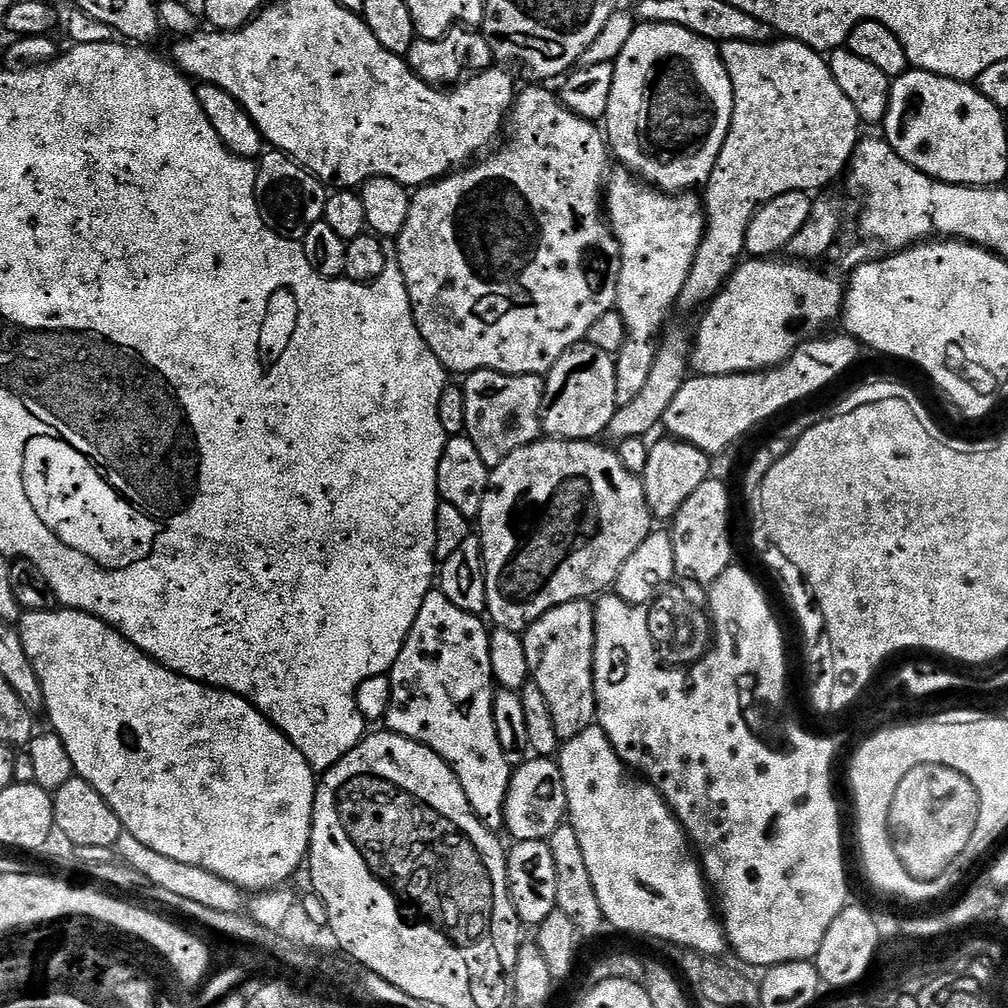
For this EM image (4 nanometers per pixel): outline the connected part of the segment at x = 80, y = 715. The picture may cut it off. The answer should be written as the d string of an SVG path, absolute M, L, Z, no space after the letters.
M63 606L54 607L45 612L25 611L18 621L22 646L26 646L30 666L34 666L34 674L38 674L38 682L44 695L44 712L50 723L51 731L62 738L62 746L70 753L73 773L79 779L90 782L102 798L118 814L125 832L129 832L139 842L145 843L151 850L175 862L189 863L190 866L201 867L210 874L225 879L234 887L248 894L281 887L296 871L301 871L308 855L310 838L312 837L312 815L316 801L317 773L302 758L302 754L294 747L277 728L258 711L254 705L243 700L238 694L227 692L225 688L211 688L197 680L191 680L171 672L154 658L150 658L138 646L134 646L116 628L91 616L89 612L79 612Z

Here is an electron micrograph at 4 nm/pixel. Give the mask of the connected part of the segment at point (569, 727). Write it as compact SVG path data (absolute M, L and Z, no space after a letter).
M588 600L566 602L538 618L523 633L526 662L530 662L531 683L542 690L546 706L550 706L550 718L554 718L554 730L562 742L573 740L582 730L593 727L596 718L594 698L594 608Z

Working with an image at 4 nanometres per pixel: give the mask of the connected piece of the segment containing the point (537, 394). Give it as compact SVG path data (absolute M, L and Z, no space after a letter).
M478 370L463 377L466 420L463 435L474 442L474 450L490 470L497 468L506 457L522 446L541 439L540 410L544 397L544 380L522 374L511 376L494 370Z

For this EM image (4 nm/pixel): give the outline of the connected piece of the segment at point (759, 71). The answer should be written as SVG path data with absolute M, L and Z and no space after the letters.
M776 38L767 44L731 40L720 44L719 49L722 62L726 66L726 74L730 74L734 110L726 142L702 192L702 203L706 209L704 237L694 254L690 274L682 286L678 308L684 312L692 312L696 307L699 309L707 305L720 292L728 277L736 271L737 264L741 263L745 255L744 239L752 215L763 204L782 194L812 194L817 190L827 189L824 187L839 172L841 175L845 171L856 145L862 139L862 121L858 110L854 110L850 98L842 94L838 82L834 82L834 74L830 74L827 59L810 46L797 40Z

